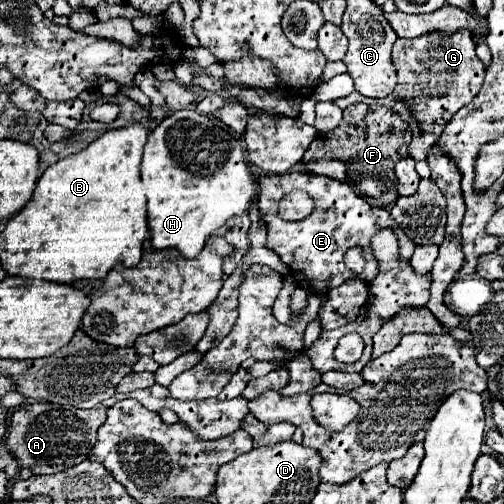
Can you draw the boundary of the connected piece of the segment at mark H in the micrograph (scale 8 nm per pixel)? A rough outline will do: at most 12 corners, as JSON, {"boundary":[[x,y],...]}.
{"boundary":[[195,110],[149,132],[153,248],[195,258],[259,192],[239,140]]}

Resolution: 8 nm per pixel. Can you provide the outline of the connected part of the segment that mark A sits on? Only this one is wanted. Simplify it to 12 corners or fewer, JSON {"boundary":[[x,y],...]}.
{"boundary":[[29,404],[7,450],[33,474],[87,460],[105,408]]}

